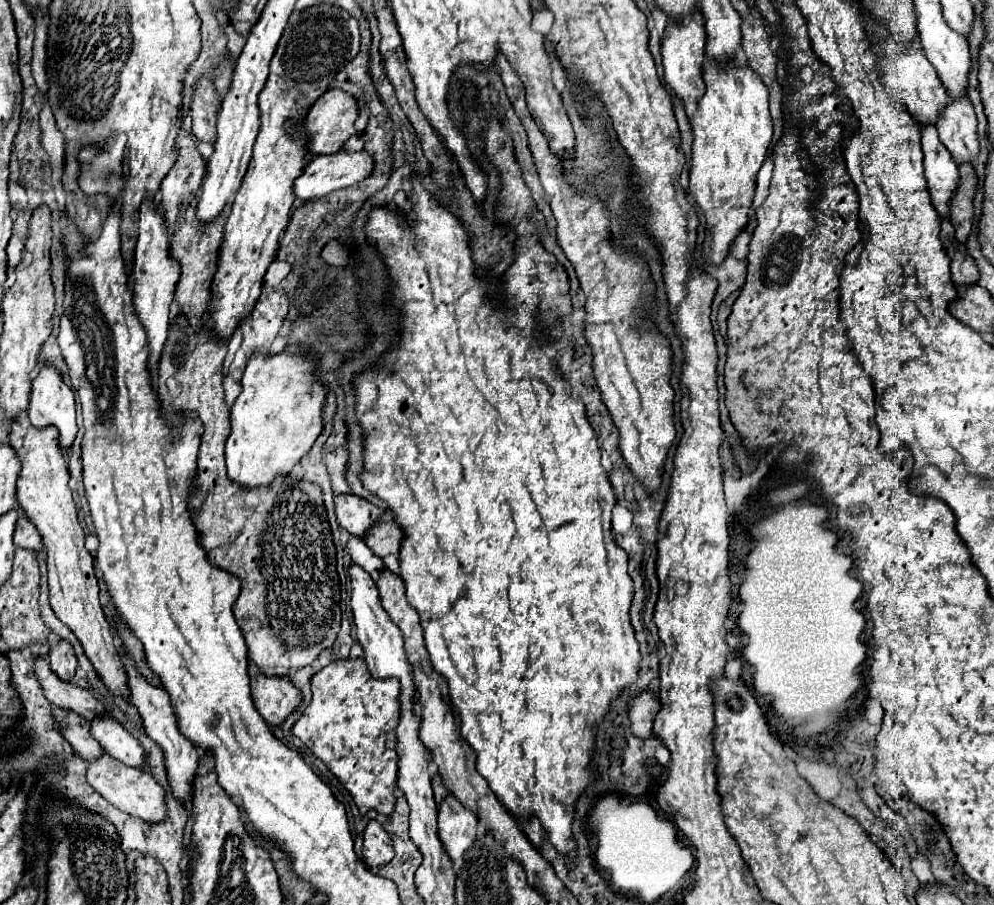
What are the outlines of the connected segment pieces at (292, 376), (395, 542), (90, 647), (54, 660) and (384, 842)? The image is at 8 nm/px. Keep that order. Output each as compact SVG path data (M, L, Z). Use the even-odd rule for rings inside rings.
M293 345L273 357L255 353L247 363L245 375L241 379L243 391L231 409L231 435L225 445L227 477L245 489L271 487L275 477L289 475L289 471L295 467L295 463L301 461L303 455L307 455L313 441L317 439L317 435L323 429L321 407L325 403L325 389L317 381L317 377L313 377L315 359L303 357L305 353L307 353L307 349L301 351L297 345Z
M377 521L371 529L365 531L365 543L377 557L387 557L389 553L399 553L403 533L399 525Z
M19 419L11 421L9 443L17 451L23 467L17 479L17 501L29 521L37 527L47 549L47 571L49 571L49 601L55 615L77 635L87 659L93 663L103 685L117 697L129 701L127 671L117 651L111 625L99 605L99 581L93 569L93 557L85 549L85 533L77 521L75 501L69 489L69 469L65 455L59 449L57 427L23 427Z
M59 639L51 645L49 649L49 663L51 663L51 669L65 681L71 681L73 675L75 675L75 669L77 669L77 659L75 659L75 653L73 653L73 647L69 641L65 639Z
M371 819L363 831L363 857L369 867L385 865L393 859L391 837L375 819Z

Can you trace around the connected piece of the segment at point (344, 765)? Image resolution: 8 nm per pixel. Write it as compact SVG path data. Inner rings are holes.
M337 659L313 675L311 691L313 701L303 711L301 719L293 725L293 735L299 737L315 753L315 757L319 757L331 769L331 773L335 773L341 785L353 795L361 815L365 815L369 809L377 809L383 815L393 813L395 783L399 773L395 729L401 721L401 683L395 677L371 677L363 659Z

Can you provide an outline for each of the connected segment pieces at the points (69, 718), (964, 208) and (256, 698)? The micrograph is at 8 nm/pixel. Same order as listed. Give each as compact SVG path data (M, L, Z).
M53 707L51 713L55 717L61 737L71 745L75 755L91 761L93 757L99 757L103 753L101 745L89 735L89 721L85 717L79 717L77 713L59 707Z
M959 163L959 185L949 203L949 219L955 227L955 237L965 243L973 225L973 189L977 177L969 163Z
M249 663L249 673L251 673L251 695L257 711L261 717L271 725L279 727L285 723L285 719L301 707L303 697L301 693L293 687L289 677L283 679L273 679L261 675L257 667Z

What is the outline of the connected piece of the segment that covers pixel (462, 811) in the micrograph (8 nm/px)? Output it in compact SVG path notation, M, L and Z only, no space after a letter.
M451 793L443 799L439 807L439 839L443 843L445 853L459 861L463 859L465 851L473 847L475 843L475 831L477 831L477 815L473 811L465 809Z

